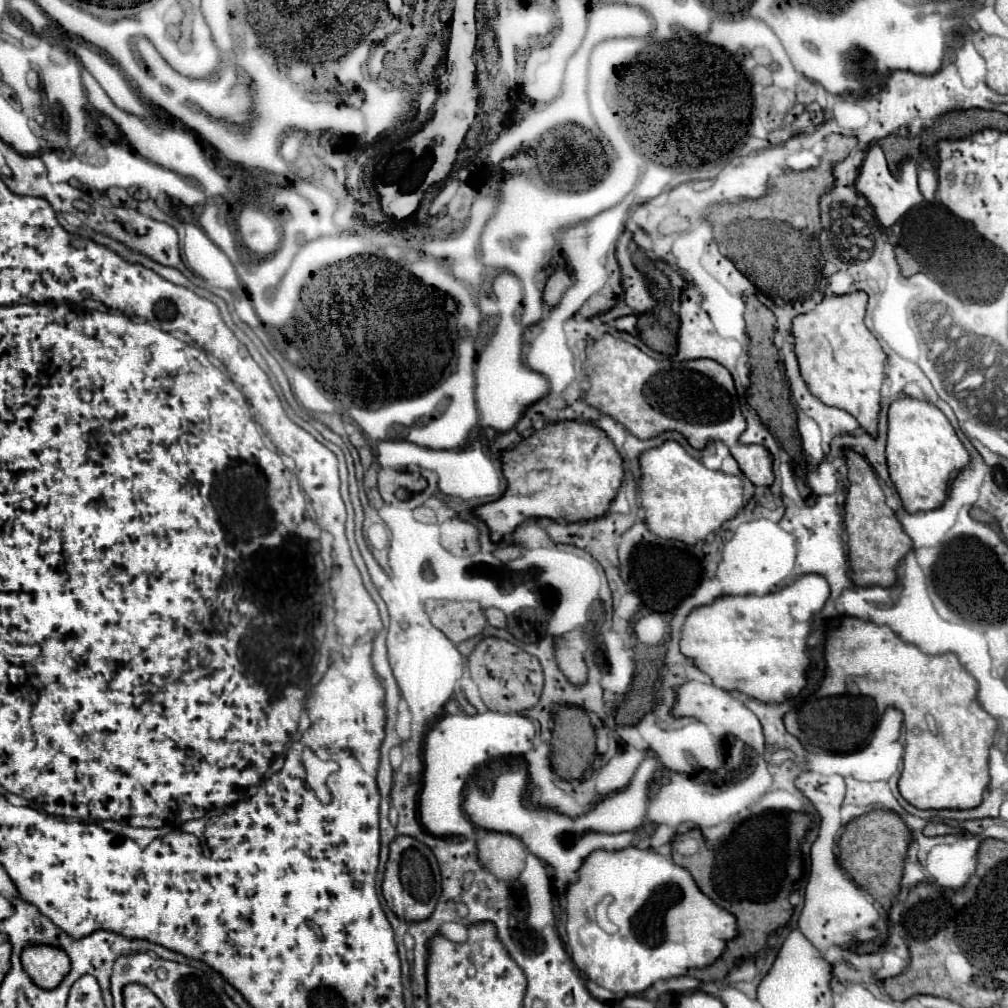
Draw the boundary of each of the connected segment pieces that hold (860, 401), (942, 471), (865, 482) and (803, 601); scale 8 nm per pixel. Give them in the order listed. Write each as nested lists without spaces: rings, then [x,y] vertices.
[[[855,291],[843,297],[825,297],[811,313],[793,319],[795,353],[809,391],[825,405],[845,409],[871,437],[877,437],[879,389],[885,379],[887,355],[865,325],[867,295]]]
[[[901,397],[891,403],[885,452],[891,481],[909,513],[941,507],[949,495],[951,475],[963,471],[971,461],[947,417],[929,401],[913,397]]]
[[[855,451],[847,453],[849,467],[849,493],[845,503],[845,525],[849,533],[849,561],[851,561],[851,581],[857,587],[879,585],[891,587],[897,581],[897,563],[913,549],[911,537],[903,531],[893,511],[885,505],[883,489],[877,481],[875,471],[865,457]]]
[[[813,573],[763,597],[719,597],[713,605],[691,611],[683,625],[681,653],[691,657],[721,689],[739,691],[765,703],[783,703],[797,697],[807,685],[807,671],[813,667],[807,653],[811,617],[823,609],[827,599],[829,583]]]

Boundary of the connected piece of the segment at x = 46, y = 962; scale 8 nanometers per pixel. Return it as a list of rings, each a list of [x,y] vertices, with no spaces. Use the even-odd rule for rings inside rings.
[[[25,945],[21,953],[23,969],[43,989],[55,989],[69,973],[69,957],[53,945]]]

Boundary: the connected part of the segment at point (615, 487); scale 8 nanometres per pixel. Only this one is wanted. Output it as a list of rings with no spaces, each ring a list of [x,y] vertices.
[[[561,421],[547,425],[521,441],[515,449],[505,451],[503,473],[509,481],[505,495],[475,511],[489,525],[495,543],[527,519],[535,517],[567,521],[603,517],[617,497],[625,469],[619,451],[603,429],[591,423]]]

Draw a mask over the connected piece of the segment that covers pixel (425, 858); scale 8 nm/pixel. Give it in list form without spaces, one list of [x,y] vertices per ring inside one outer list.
[[[399,835],[389,847],[389,861],[385,869],[385,879],[383,879],[383,897],[387,899],[389,907],[403,919],[407,921],[423,921],[427,919],[441,893],[441,873],[435,855],[427,845],[417,841],[415,837]]]

